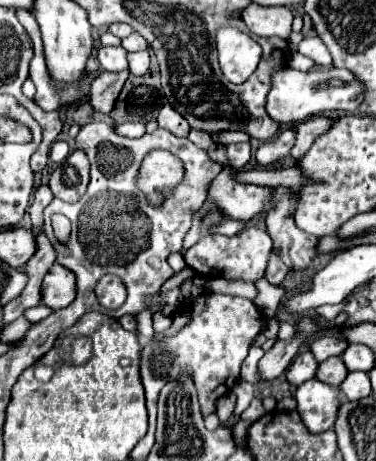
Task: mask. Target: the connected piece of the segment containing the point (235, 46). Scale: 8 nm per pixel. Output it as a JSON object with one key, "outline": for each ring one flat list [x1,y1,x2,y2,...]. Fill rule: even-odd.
{"outline":[[235,26,219,28,215,36,216,50,223,74,235,82,245,82,261,60,261,46]]}

